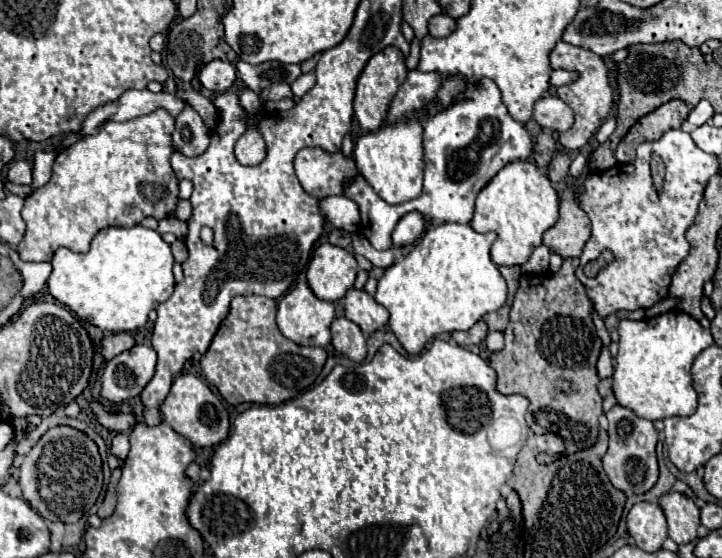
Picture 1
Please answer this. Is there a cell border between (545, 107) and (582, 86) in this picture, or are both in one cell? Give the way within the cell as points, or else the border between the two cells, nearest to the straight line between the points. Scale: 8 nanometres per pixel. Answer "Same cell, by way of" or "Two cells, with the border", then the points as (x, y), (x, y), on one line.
Two cells, with the border (555, 93), (562, 102), (565, 102), (574, 111), (574, 124), (572, 124), (572, 127), (566, 130), (566, 132), (559, 133)

